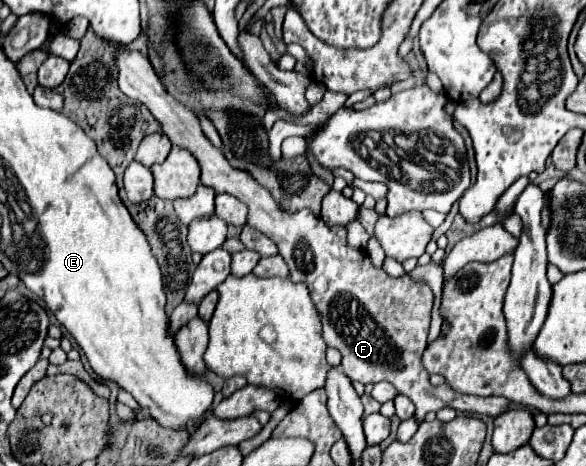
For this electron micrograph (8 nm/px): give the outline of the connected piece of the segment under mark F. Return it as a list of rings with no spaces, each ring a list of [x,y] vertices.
[[[120,53],[118,69],[120,91],[144,103],[160,121],[164,135],[168,135],[174,145],[188,149],[196,157],[202,169],[202,183],[216,189],[216,193],[226,191],[244,201],[248,205],[246,223],[278,245],[278,251],[290,269],[290,281],[308,285],[310,297],[322,319],[322,337],[328,347],[342,353],[340,367],[352,381],[360,381],[364,385],[378,381],[392,383],[416,405],[416,415],[420,417],[418,423],[424,421],[428,411],[438,411],[442,407],[454,407],[462,413],[486,413],[490,417],[508,411],[510,401],[504,397],[458,395],[450,387],[430,385],[428,373],[424,373],[420,361],[434,307],[434,293],[428,285],[412,281],[408,275],[392,279],[386,271],[376,269],[366,251],[348,247],[344,227],[328,227],[308,209],[292,215],[278,209],[276,201],[262,185],[258,185],[246,171],[228,165],[224,153],[204,137],[198,117],[166,93],[152,63],[142,53]]]

